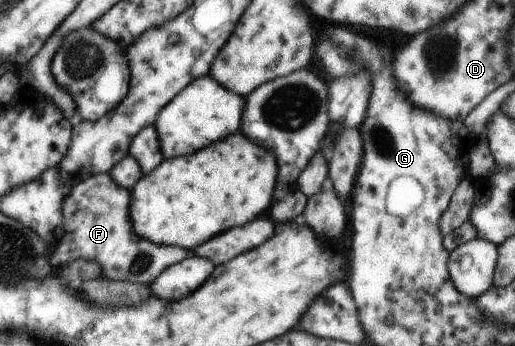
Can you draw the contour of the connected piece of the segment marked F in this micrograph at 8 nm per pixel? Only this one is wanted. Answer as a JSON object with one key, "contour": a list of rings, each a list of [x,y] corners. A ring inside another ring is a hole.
{"contour":[[[94,175],[72,189],[63,203],[65,217],[64,239],[58,243],[52,265],[60,265],[64,261],[74,261],[78,257],[98,261],[102,267],[102,275],[106,279],[116,281],[132,281],[132,283],[152,283],[166,267],[188,257],[188,251],[182,247],[160,247],[152,241],[136,237],[132,231],[132,223],[128,217],[130,193],[118,187],[108,175]]]}

